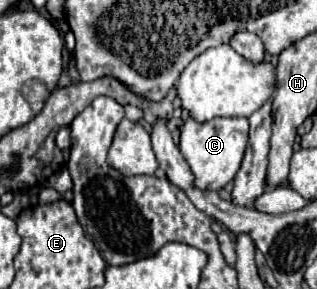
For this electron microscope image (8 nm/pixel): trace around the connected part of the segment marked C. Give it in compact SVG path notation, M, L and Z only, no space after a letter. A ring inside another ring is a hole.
M189 118L181 130L179 150L195 174L195 186L199 190L205 190L205 188L207 190L221 190L227 182L231 182L241 166L241 160L243 160L243 154L247 148L247 138L249 138L249 120L247 118L213 118L203 124Z

